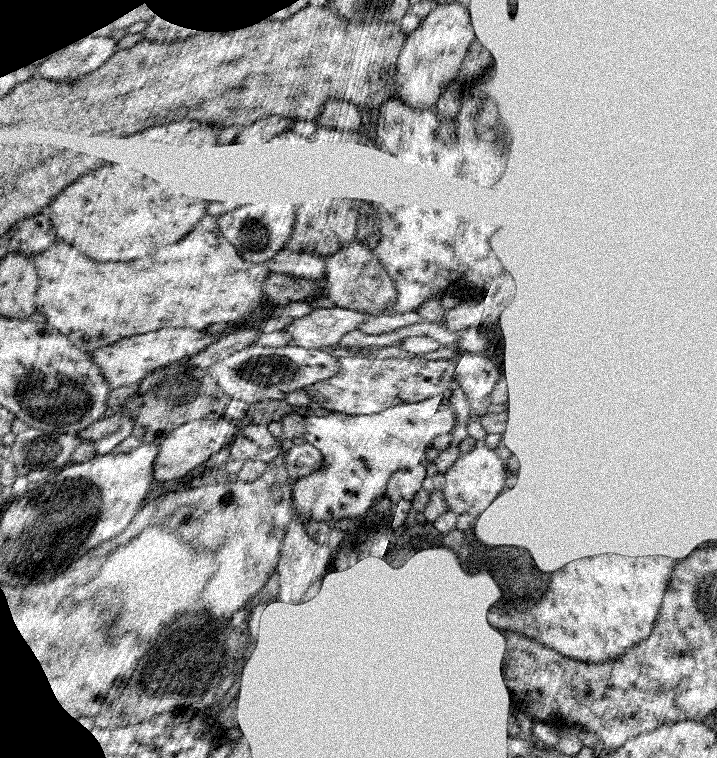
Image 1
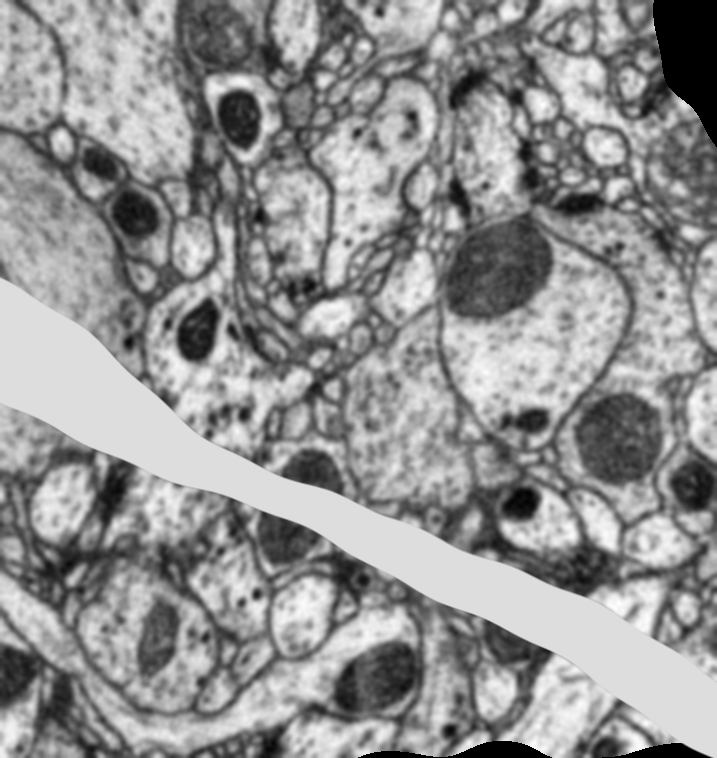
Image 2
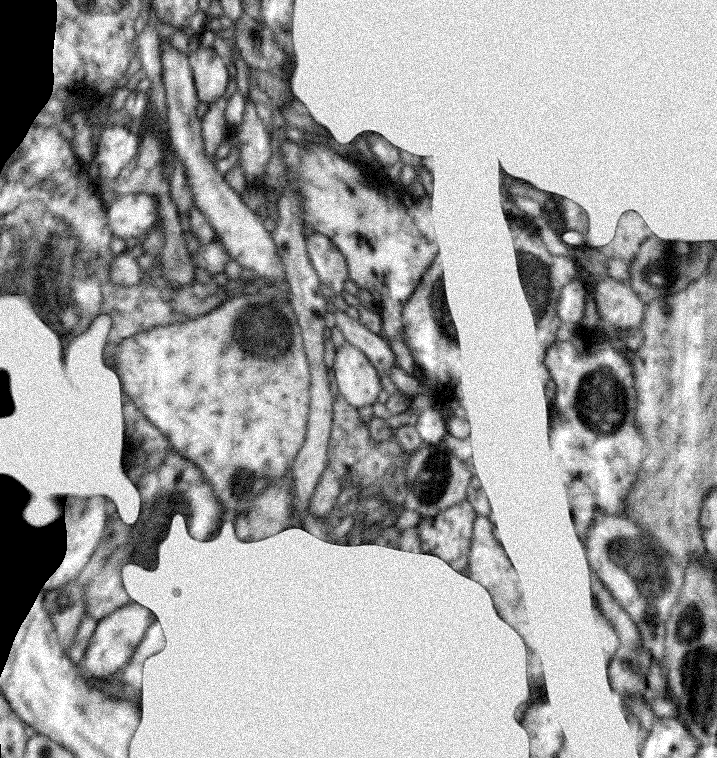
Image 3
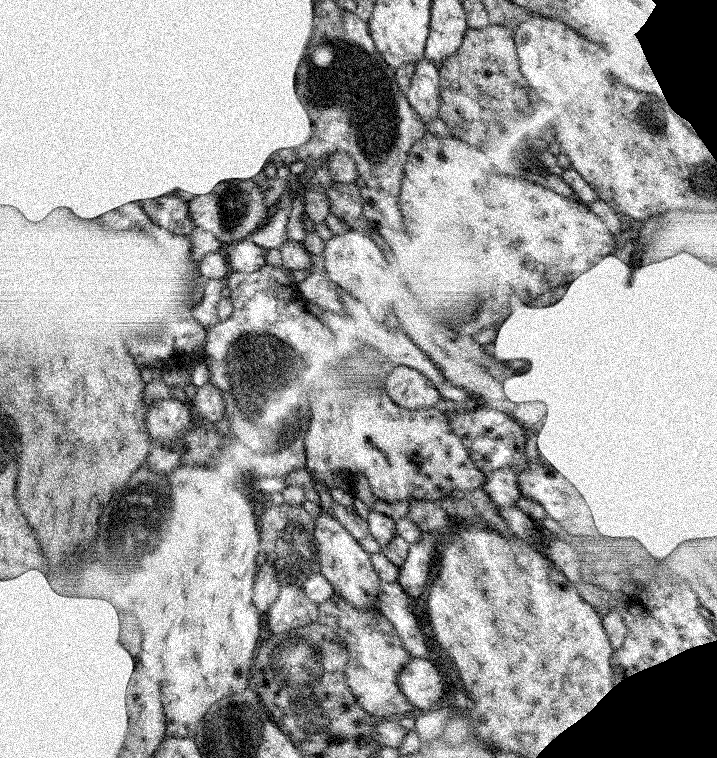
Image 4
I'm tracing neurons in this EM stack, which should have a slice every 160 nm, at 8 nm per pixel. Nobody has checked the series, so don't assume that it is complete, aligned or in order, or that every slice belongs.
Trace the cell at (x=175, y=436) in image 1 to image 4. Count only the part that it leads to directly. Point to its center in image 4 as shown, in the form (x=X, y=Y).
(x=347, y=564)

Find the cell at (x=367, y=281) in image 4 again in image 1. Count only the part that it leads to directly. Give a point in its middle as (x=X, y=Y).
(x=473, y=486)

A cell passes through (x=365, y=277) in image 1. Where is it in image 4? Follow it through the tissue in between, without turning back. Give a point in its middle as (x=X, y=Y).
(x=166, y=420)

